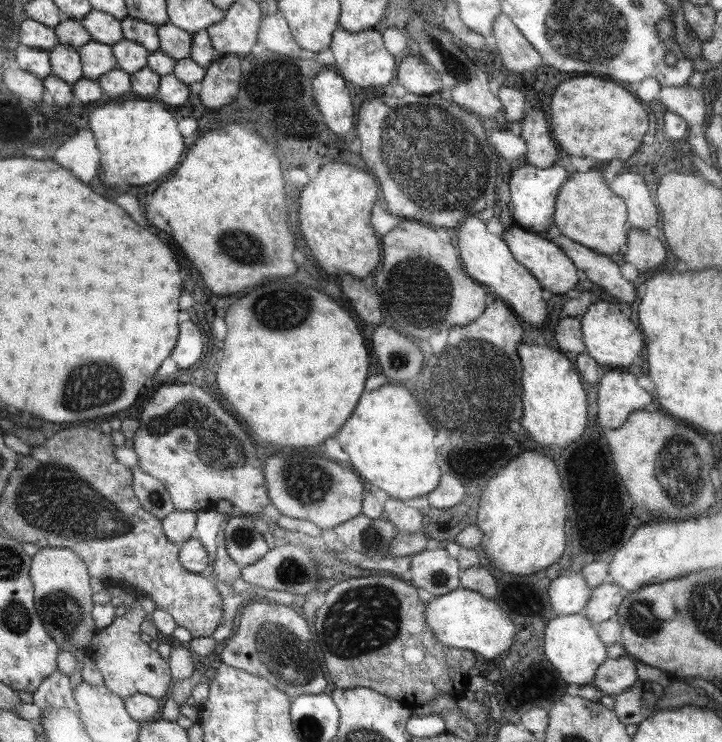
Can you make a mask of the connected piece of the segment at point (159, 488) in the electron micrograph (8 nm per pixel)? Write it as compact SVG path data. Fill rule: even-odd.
M134 466L132 471L135 474L136 494L146 510L161 520L176 510L172 496L156 478L149 476L140 466Z

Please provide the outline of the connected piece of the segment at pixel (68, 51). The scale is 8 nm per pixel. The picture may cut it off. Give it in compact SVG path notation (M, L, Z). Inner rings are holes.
M58 44L48 53L54 76L58 76L69 85L83 78L83 70L79 48Z

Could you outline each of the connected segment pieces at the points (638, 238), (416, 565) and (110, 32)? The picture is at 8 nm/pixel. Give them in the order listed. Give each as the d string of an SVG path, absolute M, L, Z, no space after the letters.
M632 228L628 233L628 250L623 260L634 264L639 272L646 272L650 268L656 268L664 262L666 249L660 239L648 234L646 230Z
M442 548L412 556L410 573L414 586L424 588L436 597L451 593L460 586L458 562Z
M92 8L80 21L82 26L90 33L92 40L100 42L100 44L112 46L123 39L121 21L110 14L106 14L106 12Z

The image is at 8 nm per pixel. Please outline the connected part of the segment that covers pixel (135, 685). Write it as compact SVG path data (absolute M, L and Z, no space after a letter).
M136 602L130 611L126 610L124 615L116 617L109 627L99 629L90 642L92 660L102 673L103 684L124 700L137 693L160 700L168 694L172 684L169 664L166 664L166 660L156 650L148 648L148 644L144 644L140 639L144 616L146 612L140 603Z

